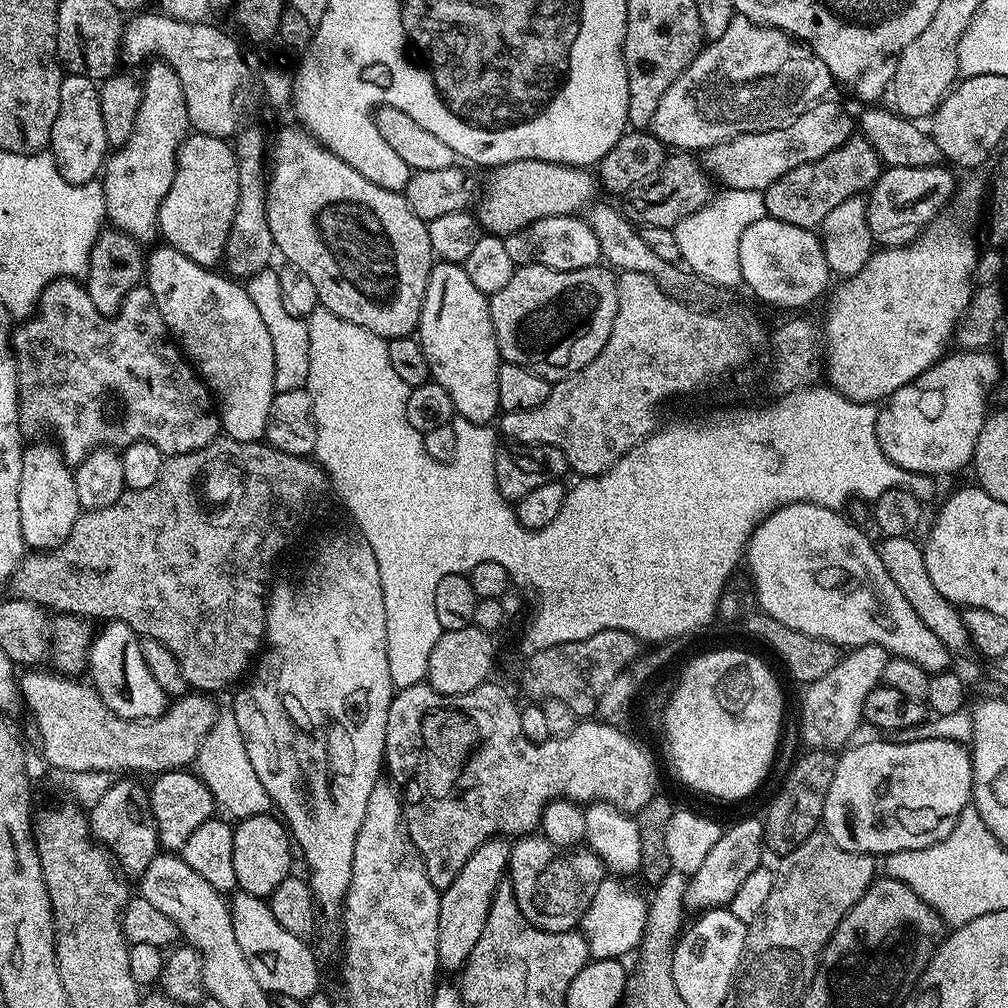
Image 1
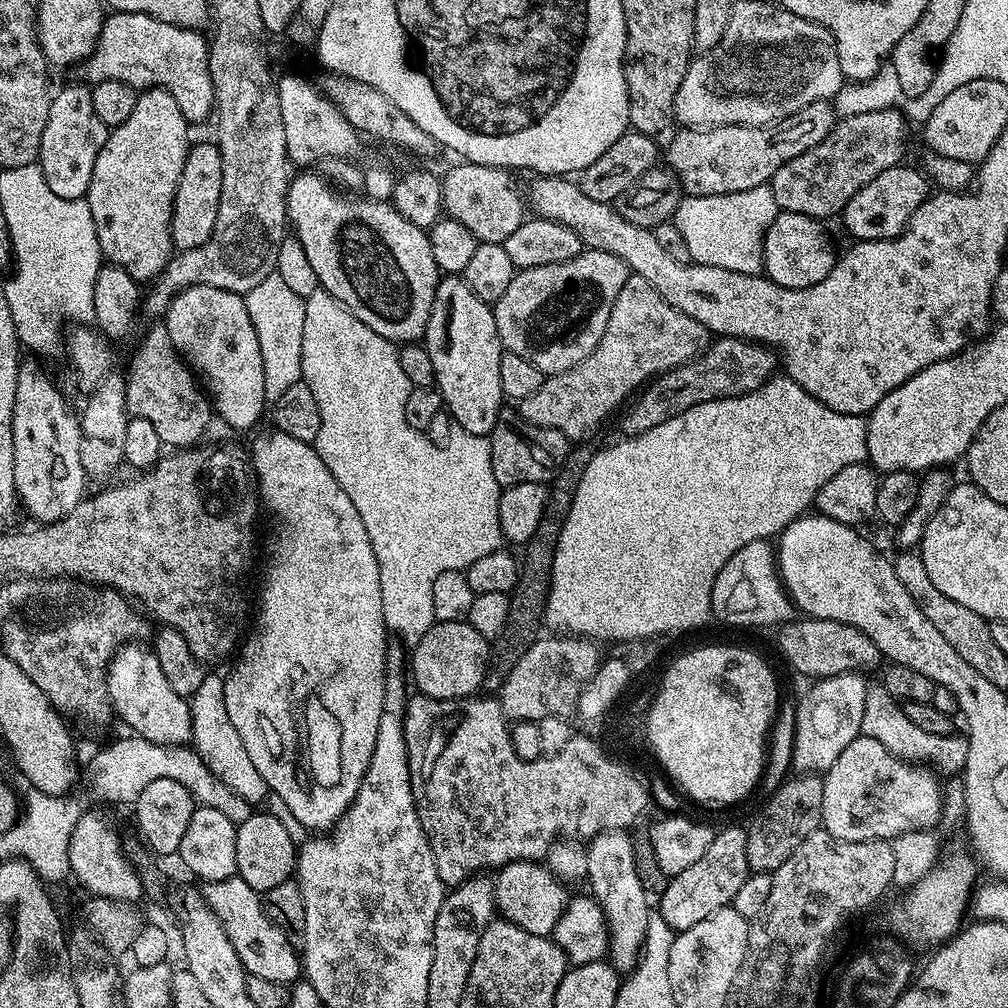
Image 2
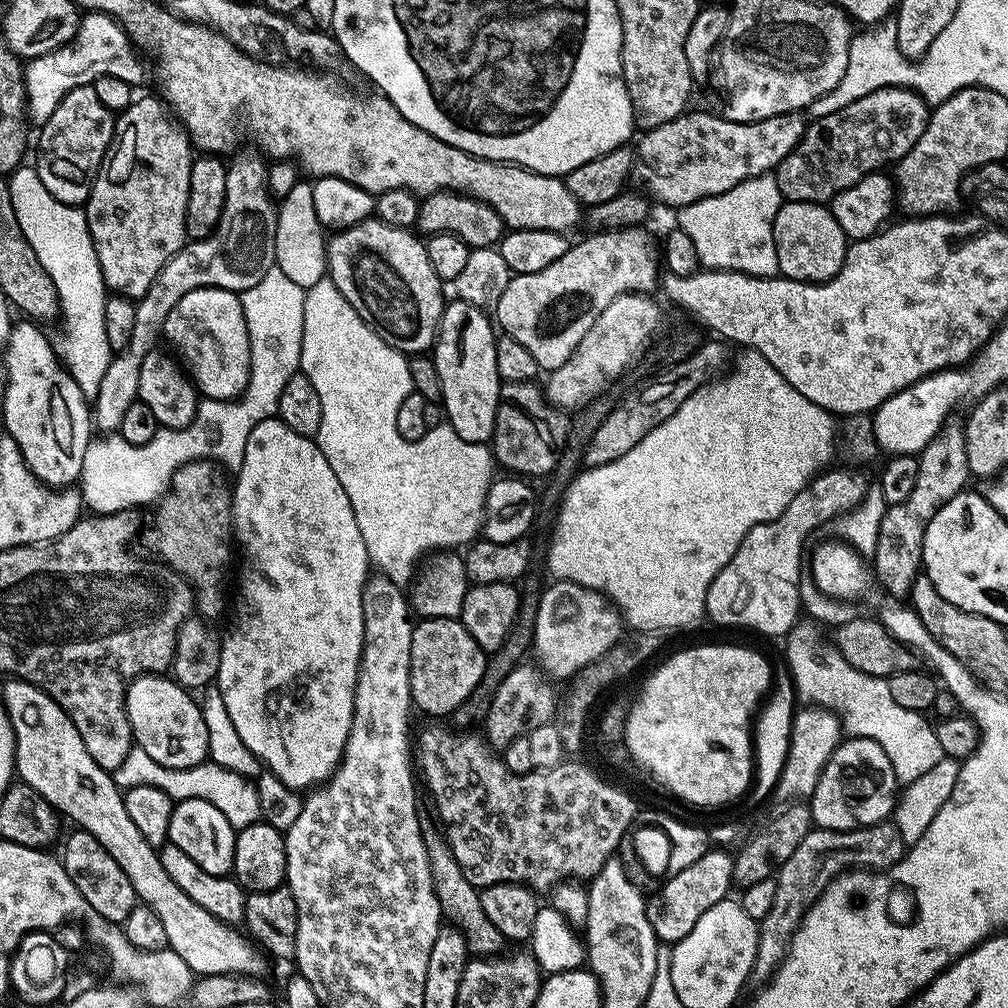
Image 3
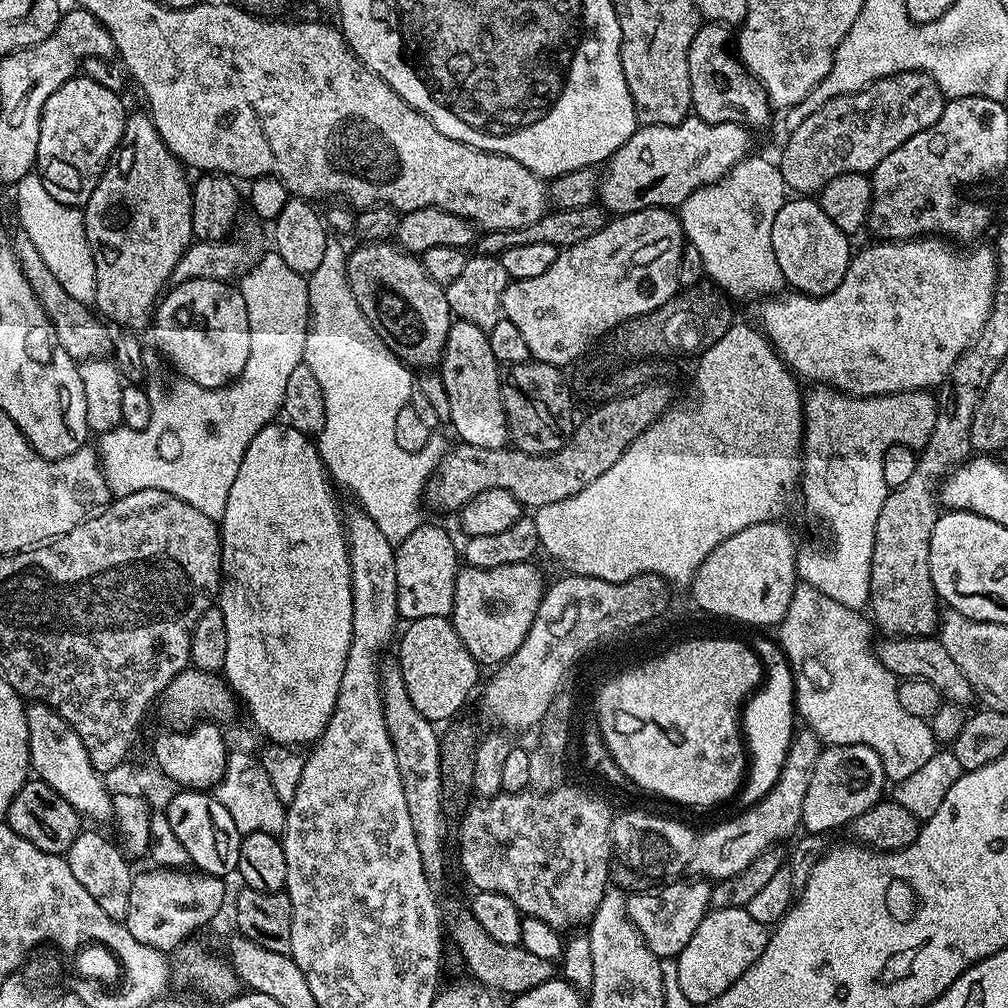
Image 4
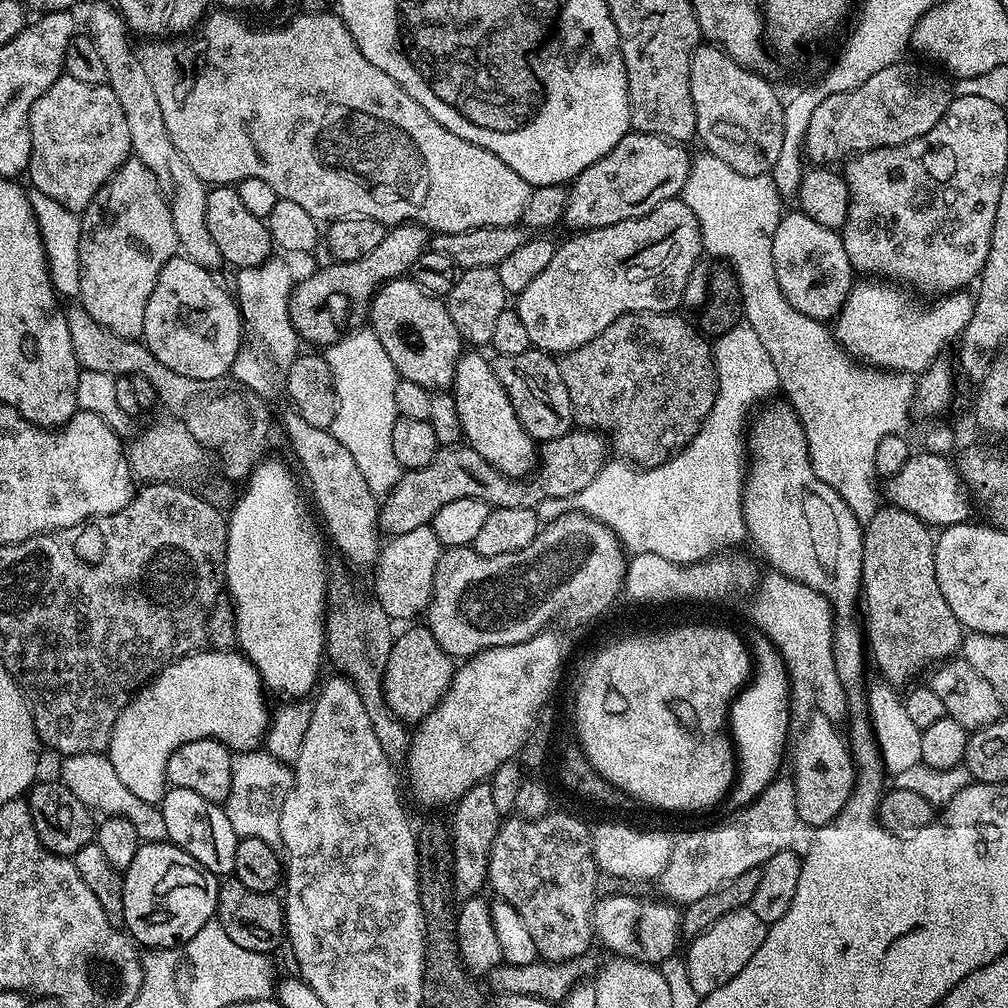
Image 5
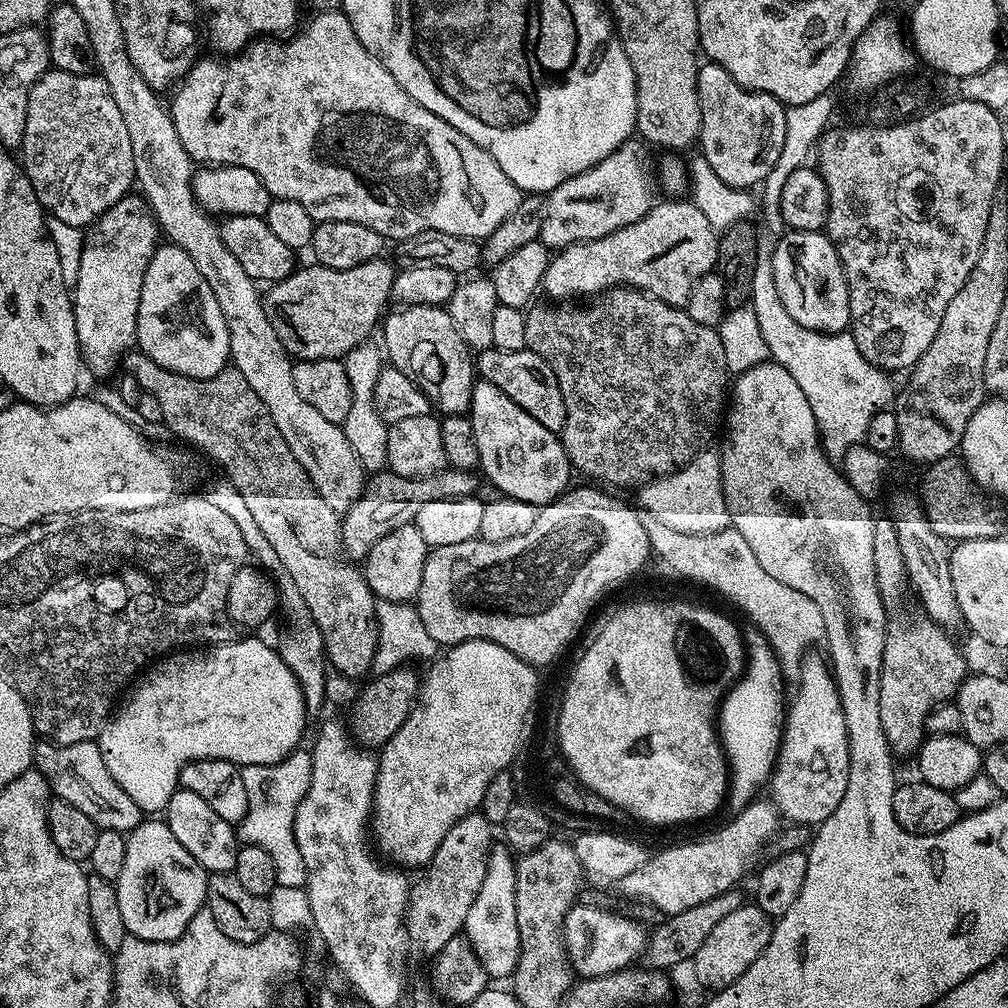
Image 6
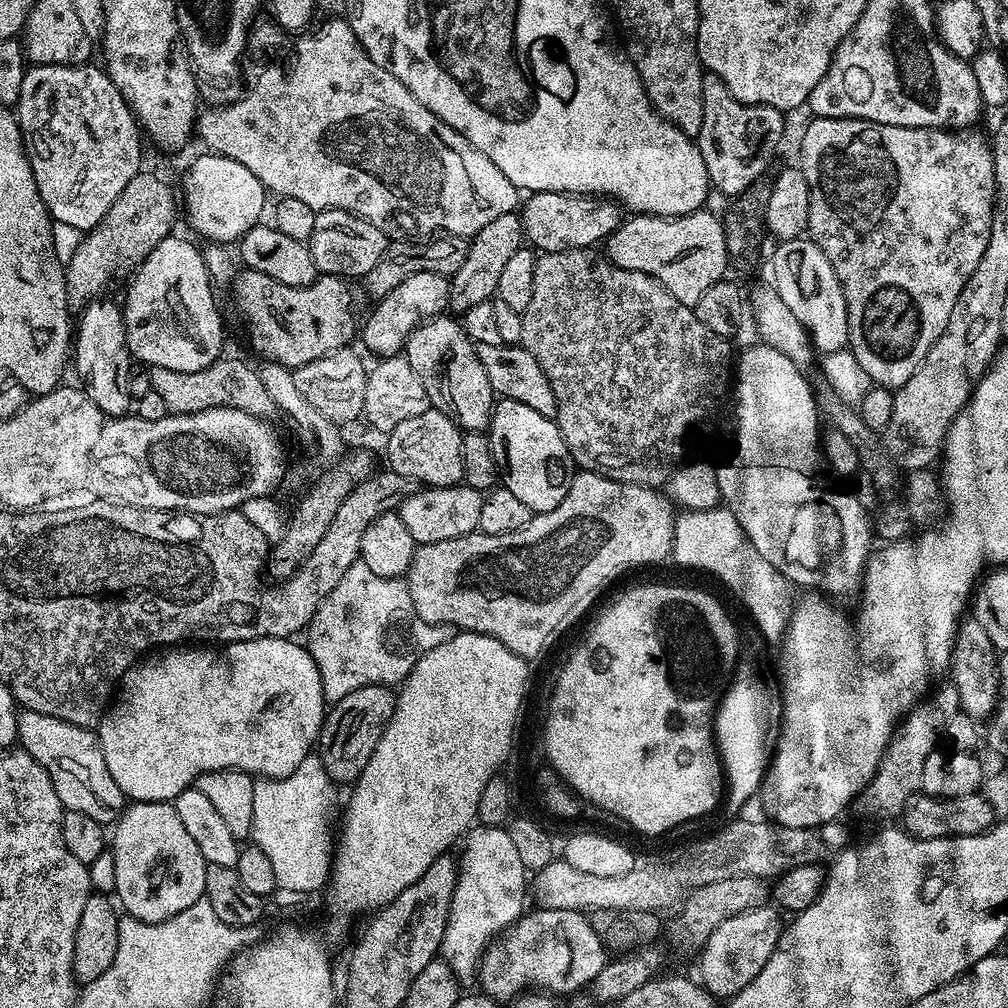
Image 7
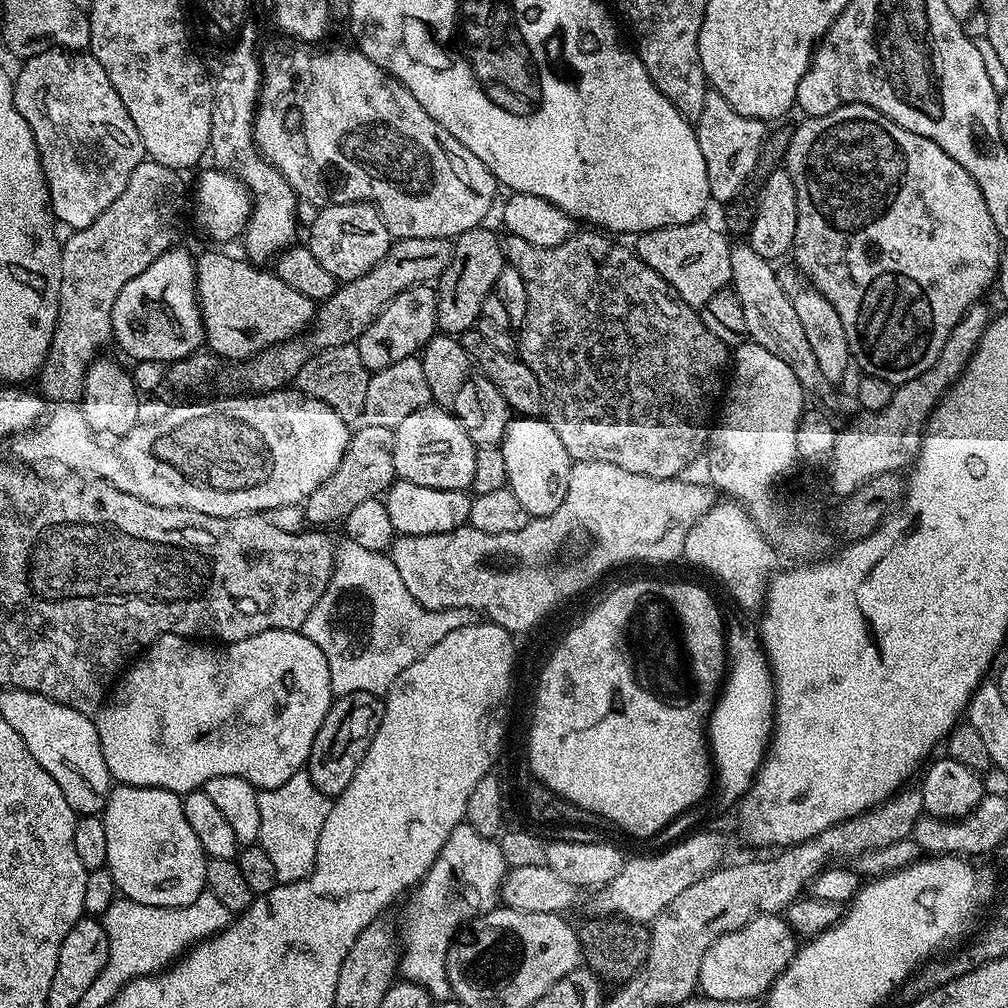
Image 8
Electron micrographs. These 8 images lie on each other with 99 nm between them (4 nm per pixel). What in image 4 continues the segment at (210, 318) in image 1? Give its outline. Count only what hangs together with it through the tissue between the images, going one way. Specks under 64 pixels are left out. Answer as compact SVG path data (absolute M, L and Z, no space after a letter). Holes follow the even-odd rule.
M181 280L172 287L163 293L154 309L151 343L176 372L200 387L220 388L236 381L246 366L246 358L250 358L250 318L246 318L246 302L239 287L229 287L218 280Z

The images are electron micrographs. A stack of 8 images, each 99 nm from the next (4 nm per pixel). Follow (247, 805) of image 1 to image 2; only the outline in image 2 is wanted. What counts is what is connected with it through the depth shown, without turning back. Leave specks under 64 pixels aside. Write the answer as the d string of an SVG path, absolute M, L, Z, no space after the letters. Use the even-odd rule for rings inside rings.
M204 675L201 686L190 697L190 707L192 710L190 744L196 749L202 762L206 762L210 774L214 774L214 778L222 781L234 794L238 794L238 798L246 798L246 802L253 806L259 805L259 800L269 795L268 787L262 774L258 774L254 762L250 762L250 754L246 754L246 746L242 746L238 730L234 730L234 726L230 723L230 714L226 710L224 676Z

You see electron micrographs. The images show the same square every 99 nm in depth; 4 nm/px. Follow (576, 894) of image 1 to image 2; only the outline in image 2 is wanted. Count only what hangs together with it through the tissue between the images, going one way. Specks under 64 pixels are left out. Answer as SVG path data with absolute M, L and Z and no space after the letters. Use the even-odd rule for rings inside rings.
M519 860L495 873L496 911L514 926L522 926L526 934L551 937L558 918L566 910L570 899L569 889L543 863Z

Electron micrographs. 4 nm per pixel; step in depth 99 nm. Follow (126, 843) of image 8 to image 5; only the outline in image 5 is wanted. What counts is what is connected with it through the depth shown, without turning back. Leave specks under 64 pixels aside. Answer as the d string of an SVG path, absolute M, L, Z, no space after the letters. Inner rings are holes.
M153 840L141 843L134 862L123 869L124 928L137 945L145 949L177 948L190 942L216 914L221 881L201 868L174 843Z

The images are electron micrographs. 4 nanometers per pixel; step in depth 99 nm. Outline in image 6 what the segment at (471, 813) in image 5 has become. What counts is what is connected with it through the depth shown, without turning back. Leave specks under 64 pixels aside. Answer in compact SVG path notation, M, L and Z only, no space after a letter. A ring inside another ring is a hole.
M477 810L466 814L466 818L450 826L450 834L442 838L442 846L438 846L434 858L423 869L424 877L417 884L415 881L411 885L408 894L408 914L404 918L404 926L408 930L409 945L413 949L416 947L422 955L428 956L427 958L435 957L436 953L442 950L442 946L450 942L450 938L463 933L466 914L470 914L470 906L474 906L474 898L478 898L478 890L486 878L488 859L494 847L492 832L494 832L494 826L483 812Z

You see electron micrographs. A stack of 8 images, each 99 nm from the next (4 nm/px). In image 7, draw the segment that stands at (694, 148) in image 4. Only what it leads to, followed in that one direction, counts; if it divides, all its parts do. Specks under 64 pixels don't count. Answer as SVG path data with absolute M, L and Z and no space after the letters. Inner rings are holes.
M533 192L527 199L518 215L524 227L524 239L537 253L591 249L599 240L607 241L622 223L621 205L611 198L579 192Z

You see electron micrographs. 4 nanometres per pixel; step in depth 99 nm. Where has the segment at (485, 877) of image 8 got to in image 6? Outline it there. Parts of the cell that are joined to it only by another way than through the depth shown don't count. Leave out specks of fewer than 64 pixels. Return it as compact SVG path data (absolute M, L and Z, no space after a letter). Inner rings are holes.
M493 847L488 859L486 878L478 890L478 898L474 898L474 906L470 906L470 914L466 914L463 935L471 942L472 948L478 954L478 958L484 963L486 974L493 981L511 977L518 962L520 953L520 939L518 938L518 910L514 906L514 882L516 881L516 860L513 853L507 847Z

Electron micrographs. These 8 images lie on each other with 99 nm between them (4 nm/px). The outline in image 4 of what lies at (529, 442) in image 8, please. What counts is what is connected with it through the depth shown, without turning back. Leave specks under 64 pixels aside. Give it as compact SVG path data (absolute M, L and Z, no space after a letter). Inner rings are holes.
M456 320L446 338L438 371L446 382L446 395L450 398L450 427L460 435L459 439L470 446L505 447L509 439L504 403L500 397L502 368L490 350L487 332L474 326L474 322Z

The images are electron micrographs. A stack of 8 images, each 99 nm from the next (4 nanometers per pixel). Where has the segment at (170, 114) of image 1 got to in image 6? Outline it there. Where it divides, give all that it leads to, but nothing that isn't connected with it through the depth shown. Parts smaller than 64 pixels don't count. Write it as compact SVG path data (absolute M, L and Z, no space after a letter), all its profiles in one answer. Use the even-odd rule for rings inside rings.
M140 194L123 196L87 229L82 246L82 262L78 266L78 278L71 297L82 364L96 376L108 376L115 368L119 369L126 353L137 347L138 298L142 298L142 278L146 278L150 258L161 240L160 225L157 224L148 201Z

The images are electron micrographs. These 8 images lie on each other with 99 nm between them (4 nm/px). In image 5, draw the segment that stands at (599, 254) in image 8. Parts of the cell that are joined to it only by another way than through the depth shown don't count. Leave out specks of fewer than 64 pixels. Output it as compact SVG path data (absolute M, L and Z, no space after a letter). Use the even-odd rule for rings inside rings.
M631 312L625 316L619 316L614 322L610 322L610 326L606 326L606 330L602 330L602 334L598 334L590 342L586 342L586 346L563 353L559 357L558 363L562 370L562 382L566 382L566 390L570 390L573 421L581 428L606 434L610 441L611 451L619 459L631 462L640 468L653 468L675 456L680 449L686 447L693 440L704 424L704 419L713 415L716 408L716 363L712 357L712 344L709 337L705 336L703 332L697 330L693 325L692 328L680 317L680 314Z

